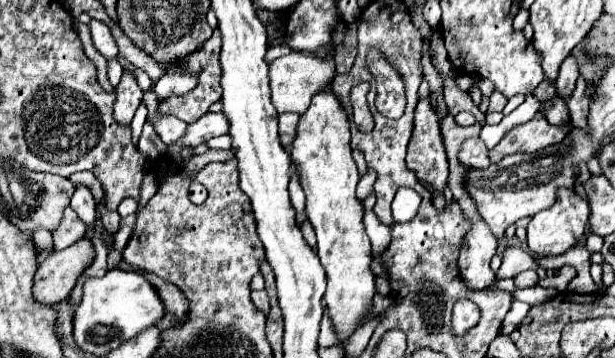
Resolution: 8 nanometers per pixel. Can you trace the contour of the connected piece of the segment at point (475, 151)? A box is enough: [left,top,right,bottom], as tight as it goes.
[460,138,492,168]

